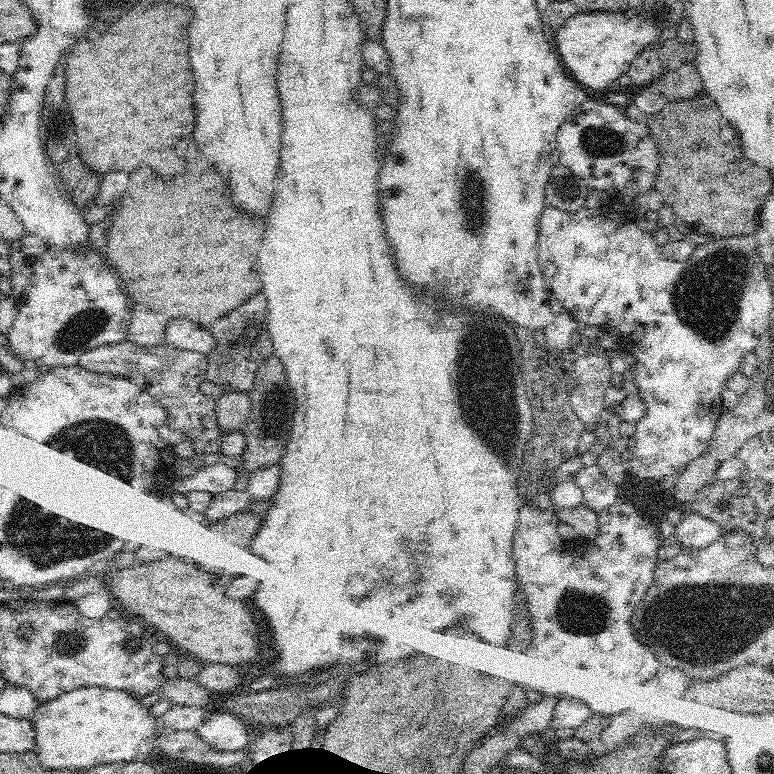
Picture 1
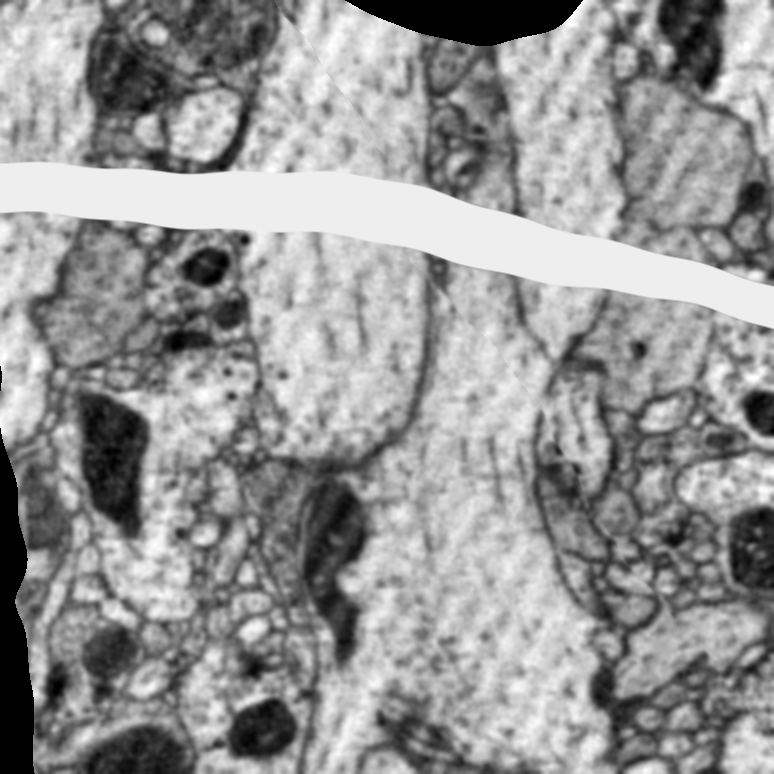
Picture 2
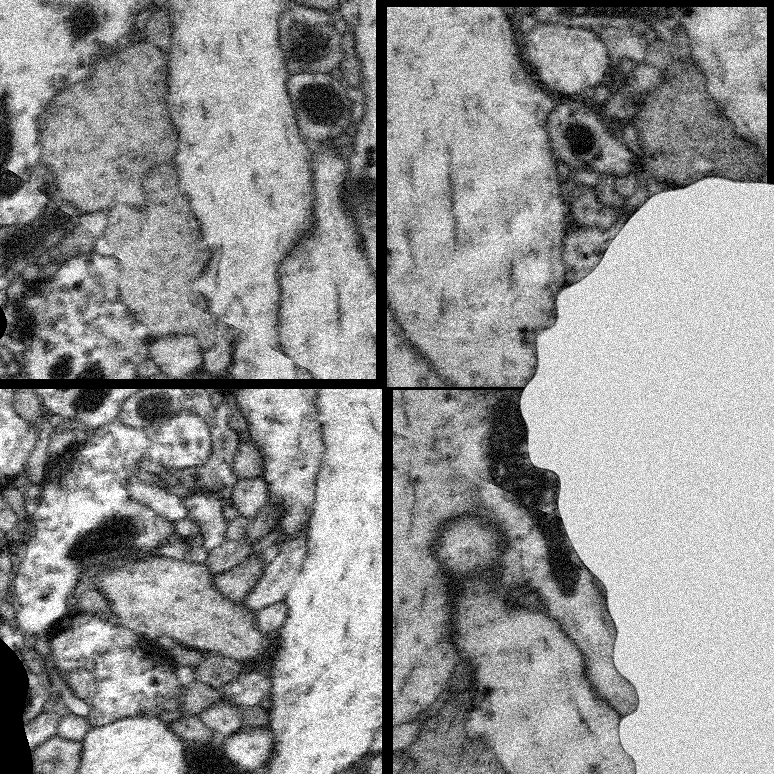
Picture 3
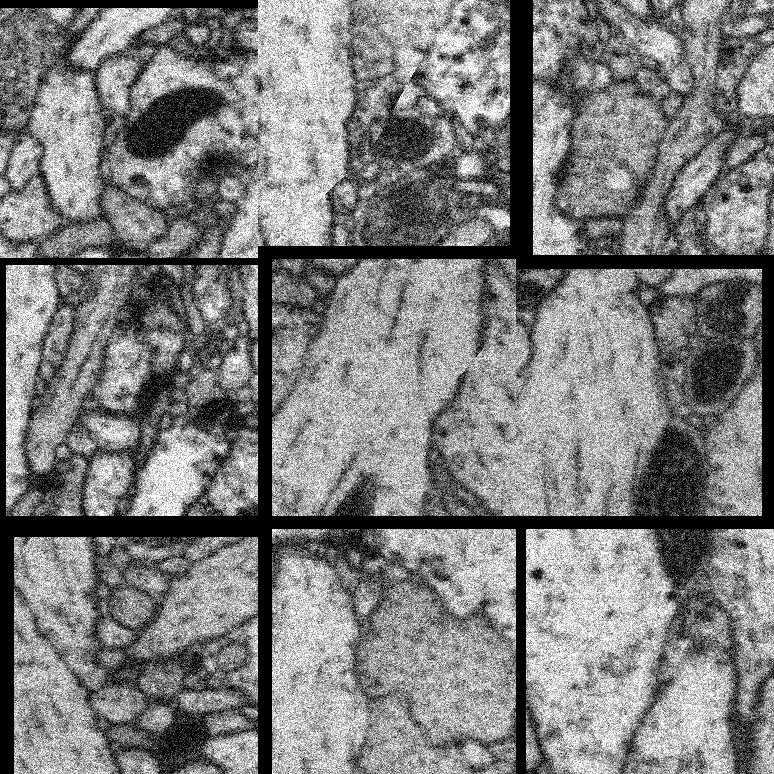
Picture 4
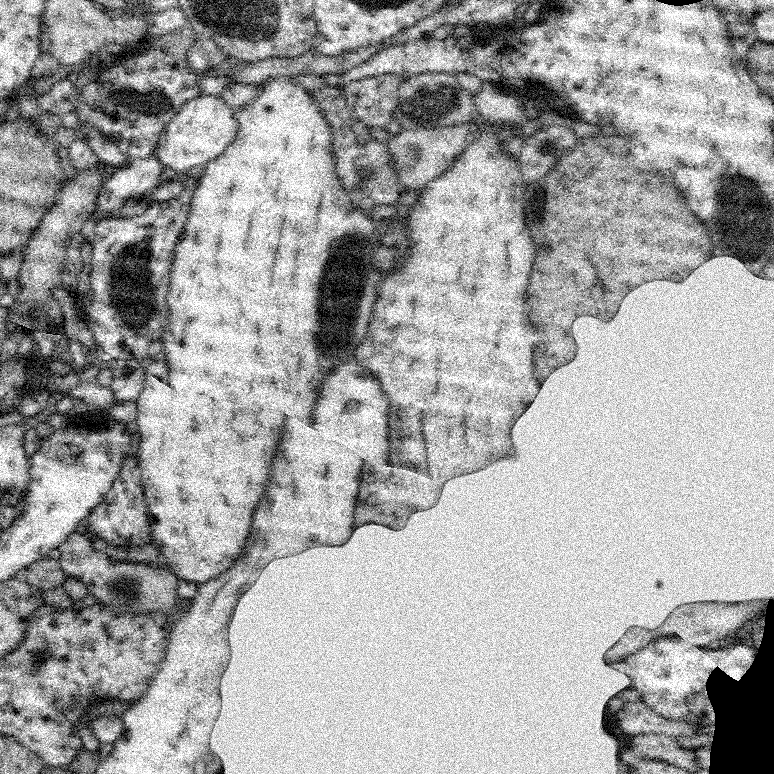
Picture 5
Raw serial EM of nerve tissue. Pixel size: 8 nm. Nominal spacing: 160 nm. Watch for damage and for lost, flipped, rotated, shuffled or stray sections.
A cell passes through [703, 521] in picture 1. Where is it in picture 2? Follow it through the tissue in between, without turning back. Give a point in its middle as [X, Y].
[154, 676]

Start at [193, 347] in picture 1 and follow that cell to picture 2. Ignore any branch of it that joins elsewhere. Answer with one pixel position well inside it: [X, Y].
[669, 415]

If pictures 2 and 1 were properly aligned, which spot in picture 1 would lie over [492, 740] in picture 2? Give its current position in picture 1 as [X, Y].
[345, 659]

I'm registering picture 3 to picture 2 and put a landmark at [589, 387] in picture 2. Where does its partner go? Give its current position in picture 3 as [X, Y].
[239, 291]

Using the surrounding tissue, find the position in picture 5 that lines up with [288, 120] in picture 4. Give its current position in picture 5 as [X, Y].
[464, 453]

